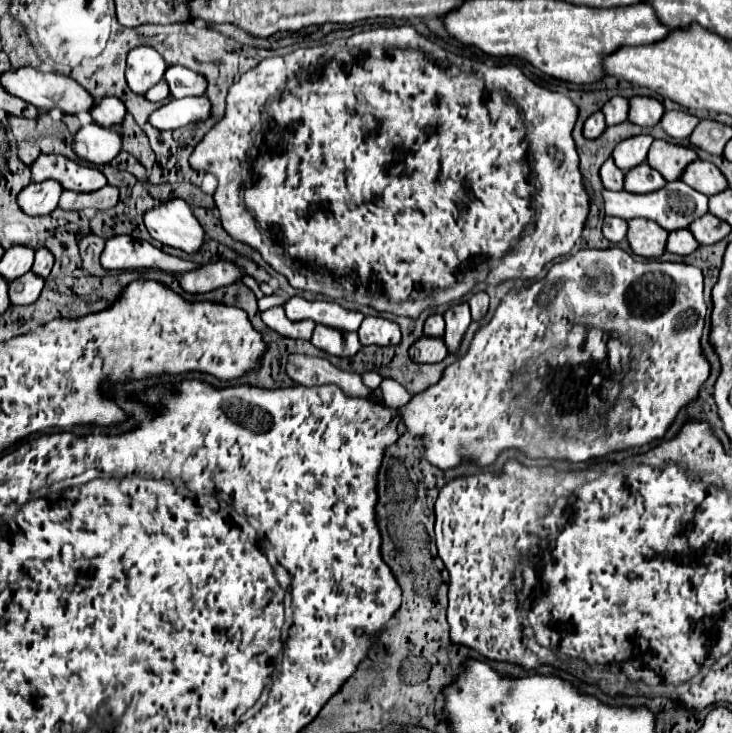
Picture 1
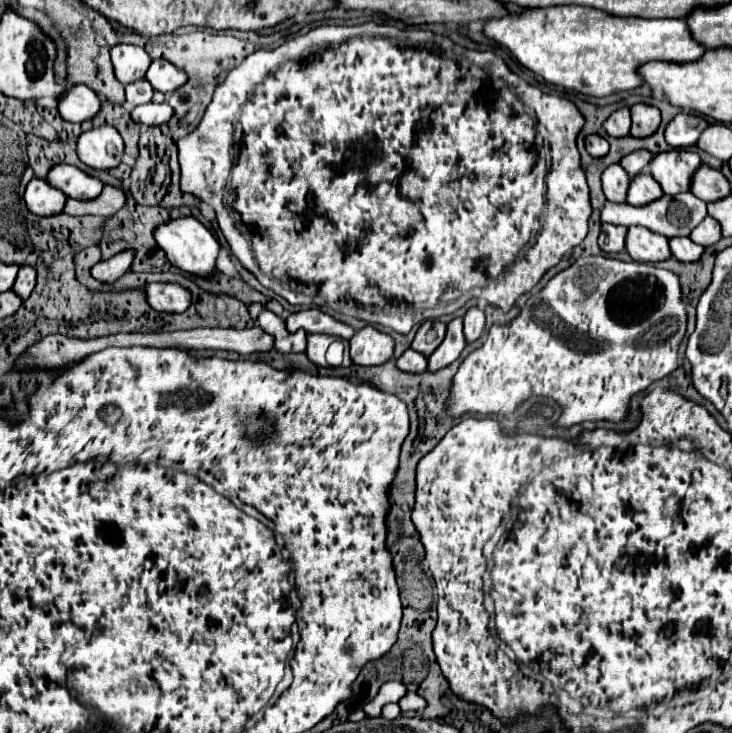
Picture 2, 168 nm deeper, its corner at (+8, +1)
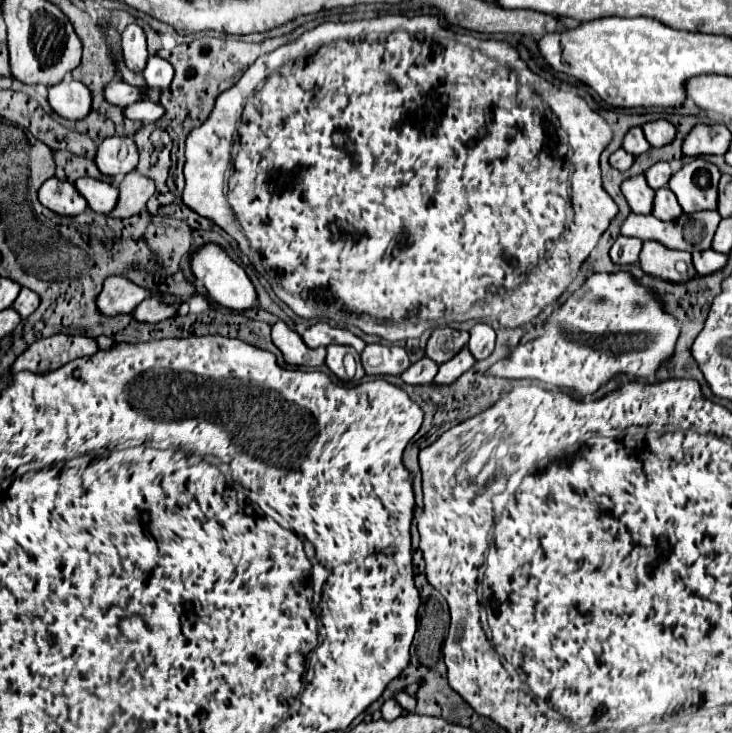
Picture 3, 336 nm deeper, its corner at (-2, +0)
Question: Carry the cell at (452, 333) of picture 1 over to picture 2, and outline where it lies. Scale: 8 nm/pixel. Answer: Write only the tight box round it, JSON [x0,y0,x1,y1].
[427,318,465,372]

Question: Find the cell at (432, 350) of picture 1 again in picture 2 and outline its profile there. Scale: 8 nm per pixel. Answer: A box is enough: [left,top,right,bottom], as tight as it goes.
[395,348,427,374]

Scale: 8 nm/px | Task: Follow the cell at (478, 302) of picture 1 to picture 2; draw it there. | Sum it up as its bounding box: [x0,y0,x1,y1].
[463,308,485,344]

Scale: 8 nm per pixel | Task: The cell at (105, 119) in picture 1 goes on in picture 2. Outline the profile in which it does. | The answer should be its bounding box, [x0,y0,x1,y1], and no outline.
[57,84,101,122]

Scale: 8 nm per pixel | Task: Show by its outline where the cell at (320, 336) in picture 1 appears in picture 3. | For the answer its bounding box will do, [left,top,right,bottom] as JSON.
[325,345,355,381]

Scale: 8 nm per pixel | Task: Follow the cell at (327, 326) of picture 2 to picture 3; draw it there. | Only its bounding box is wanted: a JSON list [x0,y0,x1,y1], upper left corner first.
[303,323,365,353]

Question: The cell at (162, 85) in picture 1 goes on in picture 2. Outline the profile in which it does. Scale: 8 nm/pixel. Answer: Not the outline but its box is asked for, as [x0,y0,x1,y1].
[125,80,153,106]

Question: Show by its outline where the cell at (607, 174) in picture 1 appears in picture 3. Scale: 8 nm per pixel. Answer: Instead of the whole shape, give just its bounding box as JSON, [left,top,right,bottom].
[621,175,655,213]

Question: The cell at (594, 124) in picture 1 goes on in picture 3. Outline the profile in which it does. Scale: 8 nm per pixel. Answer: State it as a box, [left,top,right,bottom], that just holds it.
[609,147,633,171]

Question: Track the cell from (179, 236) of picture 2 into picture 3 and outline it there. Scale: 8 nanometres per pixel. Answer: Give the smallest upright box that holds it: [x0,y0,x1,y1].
[191,243,257,311]

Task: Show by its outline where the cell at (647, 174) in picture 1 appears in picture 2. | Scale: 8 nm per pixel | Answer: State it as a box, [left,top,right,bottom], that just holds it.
[627,174,663,206]

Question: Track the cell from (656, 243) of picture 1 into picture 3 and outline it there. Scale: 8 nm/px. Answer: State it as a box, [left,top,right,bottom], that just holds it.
[639,239,697,283]

